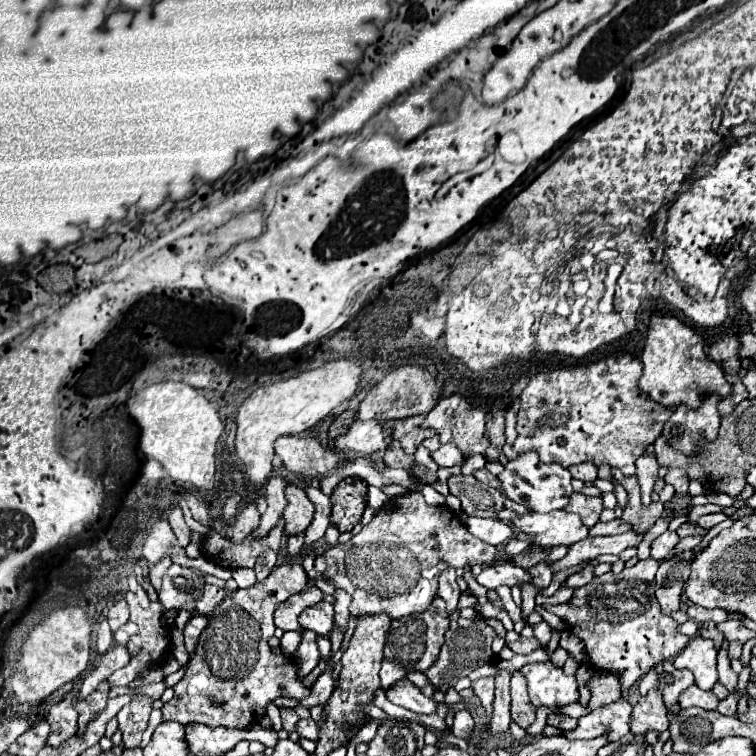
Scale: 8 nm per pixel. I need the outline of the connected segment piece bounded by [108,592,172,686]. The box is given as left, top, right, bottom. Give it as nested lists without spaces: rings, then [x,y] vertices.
[[[126,592],[126,600],[128,600],[128,606],[130,606],[130,620],[136,622],[138,628],[140,628],[140,636],[144,640],[144,652],[136,654],[136,658],[132,658],[126,668],[116,670],[108,678],[108,682],[112,686],[128,686],[130,682],[136,680],[136,676],[144,668],[160,666],[164,662],[162,658],[168,654],[168,650],[172,646],[170,632],[160,622],[160,618],[164,614],[164,606],[160,602],[152,602],[150,608],[144,610],[138,604],[134,592]]]

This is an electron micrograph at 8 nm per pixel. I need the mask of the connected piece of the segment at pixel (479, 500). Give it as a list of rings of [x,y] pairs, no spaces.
[[[452,474],[448,478],[448,488],[450,494],[454,494],[462,510],[468,516],[480,516],[480,518],[494,518],[496,512],[500,512],[504,506],[504,496],[500,490],[478,482],[474,476],[464,476],[464,474]]]

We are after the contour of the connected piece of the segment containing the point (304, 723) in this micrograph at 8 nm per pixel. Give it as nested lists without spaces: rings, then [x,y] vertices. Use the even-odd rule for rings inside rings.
[[[310,718],[310,720],[298,720],[296,724],[296,732],[302,736],[302,738],[308,738],[308,740],[318,740],[318,726],[316,722]]]

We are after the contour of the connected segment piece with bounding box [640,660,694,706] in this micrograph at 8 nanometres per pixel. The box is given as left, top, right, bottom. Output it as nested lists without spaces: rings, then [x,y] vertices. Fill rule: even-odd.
[[[672,660],[660,662],[640,680],[640,694],[646,694],[650,688],[658,688],[664,696],[666,706],[676,704],[680,692],[694,684],[694,676],[690,670],[674,668]]]

